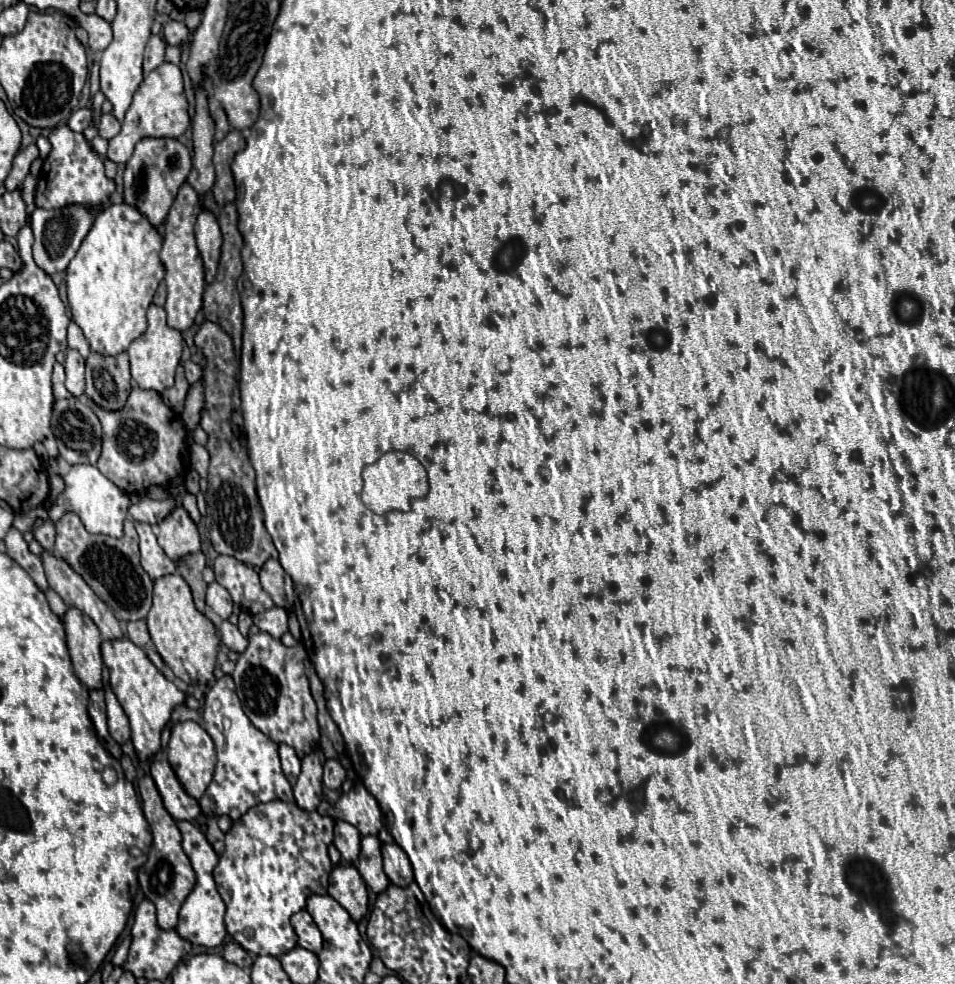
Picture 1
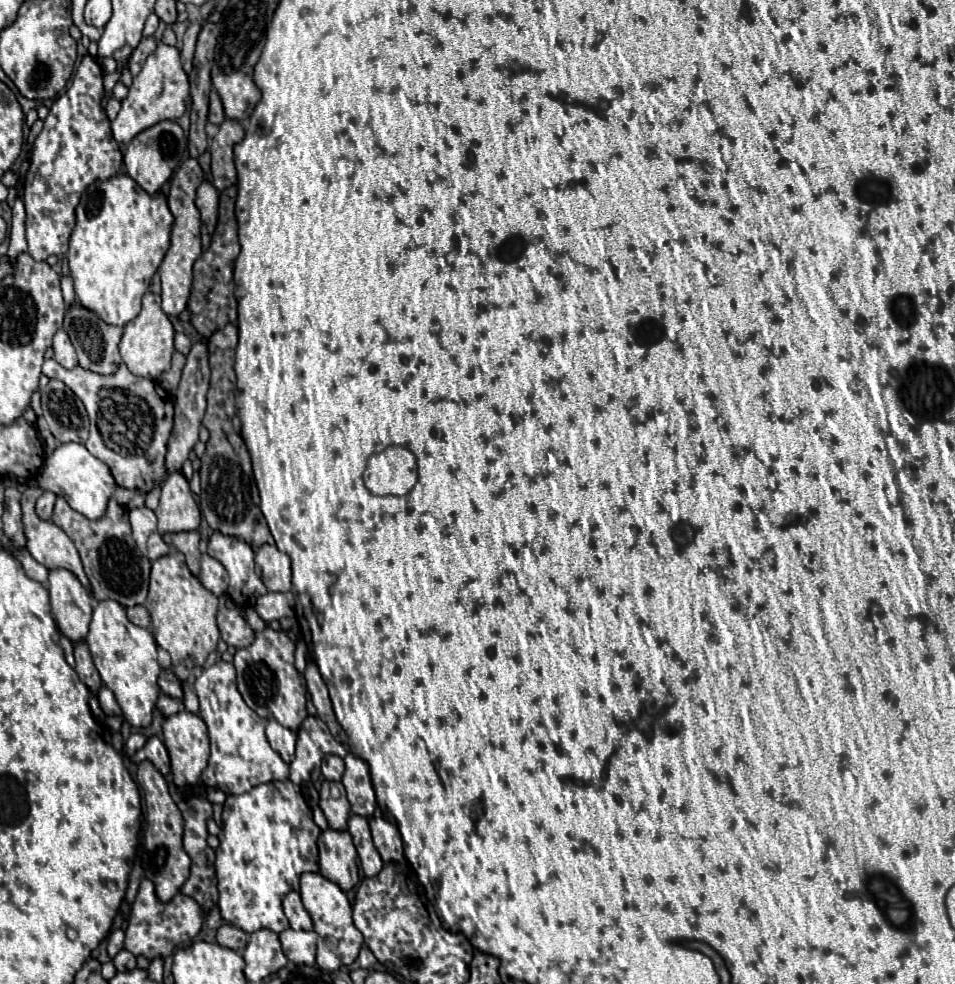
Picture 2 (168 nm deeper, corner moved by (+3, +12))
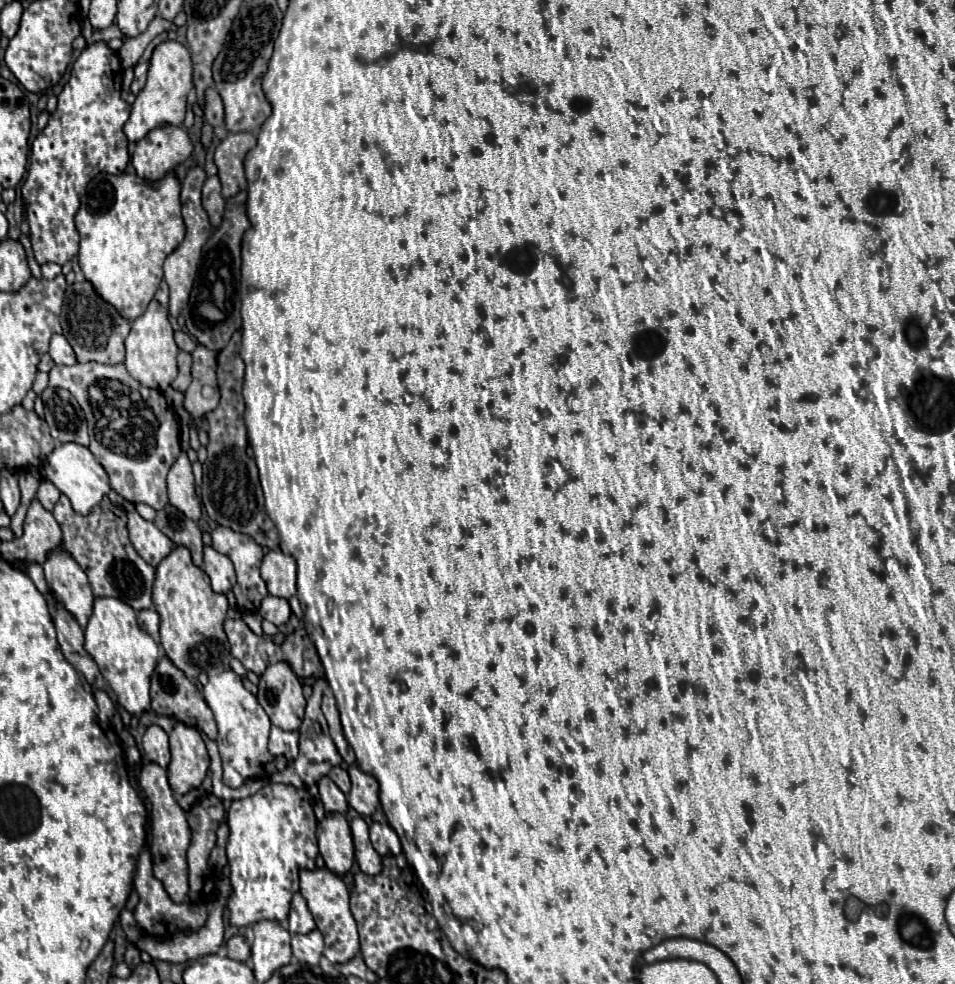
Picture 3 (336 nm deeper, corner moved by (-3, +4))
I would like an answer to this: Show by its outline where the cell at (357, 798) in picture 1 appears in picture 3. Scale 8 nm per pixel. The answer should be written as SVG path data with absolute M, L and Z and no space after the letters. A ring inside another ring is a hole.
M355 764L349 766L349 776L351 776L351 792L347 796L349 806L357 810L361 816L371 816L379 804L377 780Z

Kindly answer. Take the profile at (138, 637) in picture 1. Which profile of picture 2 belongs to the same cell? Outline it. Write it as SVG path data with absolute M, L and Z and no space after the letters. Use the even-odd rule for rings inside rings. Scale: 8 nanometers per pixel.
M145 606L127 608L127 616L129 616L129 620L131 620L135 626L141 626L141 628L147 628L149 622L151 622L151 616L149 616L149 612L147 612Z

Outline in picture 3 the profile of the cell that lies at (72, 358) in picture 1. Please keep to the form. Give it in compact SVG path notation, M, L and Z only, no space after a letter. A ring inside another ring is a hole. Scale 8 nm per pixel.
M55 334L51 338L51 350L49 350L49 354L51 354L53 362L61 364L61 366L73 366L77 362L73 348L65 340L65 336L61 336L61 334Z

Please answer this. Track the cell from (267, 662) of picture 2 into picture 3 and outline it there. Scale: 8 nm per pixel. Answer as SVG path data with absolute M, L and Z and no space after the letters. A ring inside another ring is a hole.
M287 662L267 666L259 676L257 702L281 730L297 730L305 716L305 698L301 682Z

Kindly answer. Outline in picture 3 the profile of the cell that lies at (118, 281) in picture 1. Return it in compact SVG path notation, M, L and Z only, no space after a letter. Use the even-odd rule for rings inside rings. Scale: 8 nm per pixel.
M99 174L87 184L75 226L81 234L79 266L85 280L107 300L125 320L139 318L153 300L163 280L163 260L185 236L181 218L179 182L175 174L159 180L159 188L145 184L135 174Z

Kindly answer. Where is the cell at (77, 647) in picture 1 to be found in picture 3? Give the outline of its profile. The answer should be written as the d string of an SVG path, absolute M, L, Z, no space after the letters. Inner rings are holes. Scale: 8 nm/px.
M65 548L53 550L47 556L43 570L47 584L61 602L61 606L79 622L81 628L85 628L95 602L85 572Z

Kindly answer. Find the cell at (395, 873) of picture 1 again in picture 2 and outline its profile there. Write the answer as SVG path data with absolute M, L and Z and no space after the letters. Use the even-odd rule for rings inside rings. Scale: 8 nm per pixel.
M375 816L369 818L369 826L371 826L371 834L373 834L373 844L379 852L379 856L383 858L383 862L403 860L403 840L401 840L397 826Z

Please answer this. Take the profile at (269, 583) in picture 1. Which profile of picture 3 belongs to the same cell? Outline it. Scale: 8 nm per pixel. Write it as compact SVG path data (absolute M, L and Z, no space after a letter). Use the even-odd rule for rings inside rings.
M269 550L260 566L260 574L271 596L289 600L295 596L295 558L283 554L281 550Z

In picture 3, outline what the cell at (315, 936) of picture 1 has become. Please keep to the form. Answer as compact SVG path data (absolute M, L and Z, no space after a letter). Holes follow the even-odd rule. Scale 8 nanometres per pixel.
M295 894L291 902L291 912L289 912L289 932L307 934L311 930L315 930L315 920L305 904L305 898L301 894Z

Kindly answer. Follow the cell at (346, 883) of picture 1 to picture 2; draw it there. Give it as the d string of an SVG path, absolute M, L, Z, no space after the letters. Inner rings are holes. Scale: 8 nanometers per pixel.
M327 828L325 832L321 832L317 846L321 874L339 884L343 890L353 888L359 882L359 868L357 850L349 832Z

